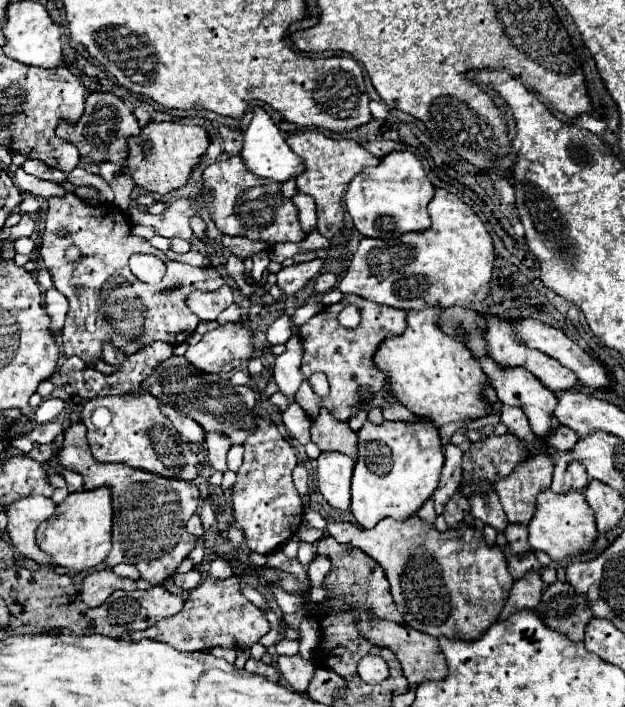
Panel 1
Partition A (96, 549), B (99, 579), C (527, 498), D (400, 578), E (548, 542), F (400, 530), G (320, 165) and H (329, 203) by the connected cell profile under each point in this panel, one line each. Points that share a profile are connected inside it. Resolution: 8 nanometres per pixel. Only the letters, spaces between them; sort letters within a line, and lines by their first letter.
A
B
C
D F
E
G H

